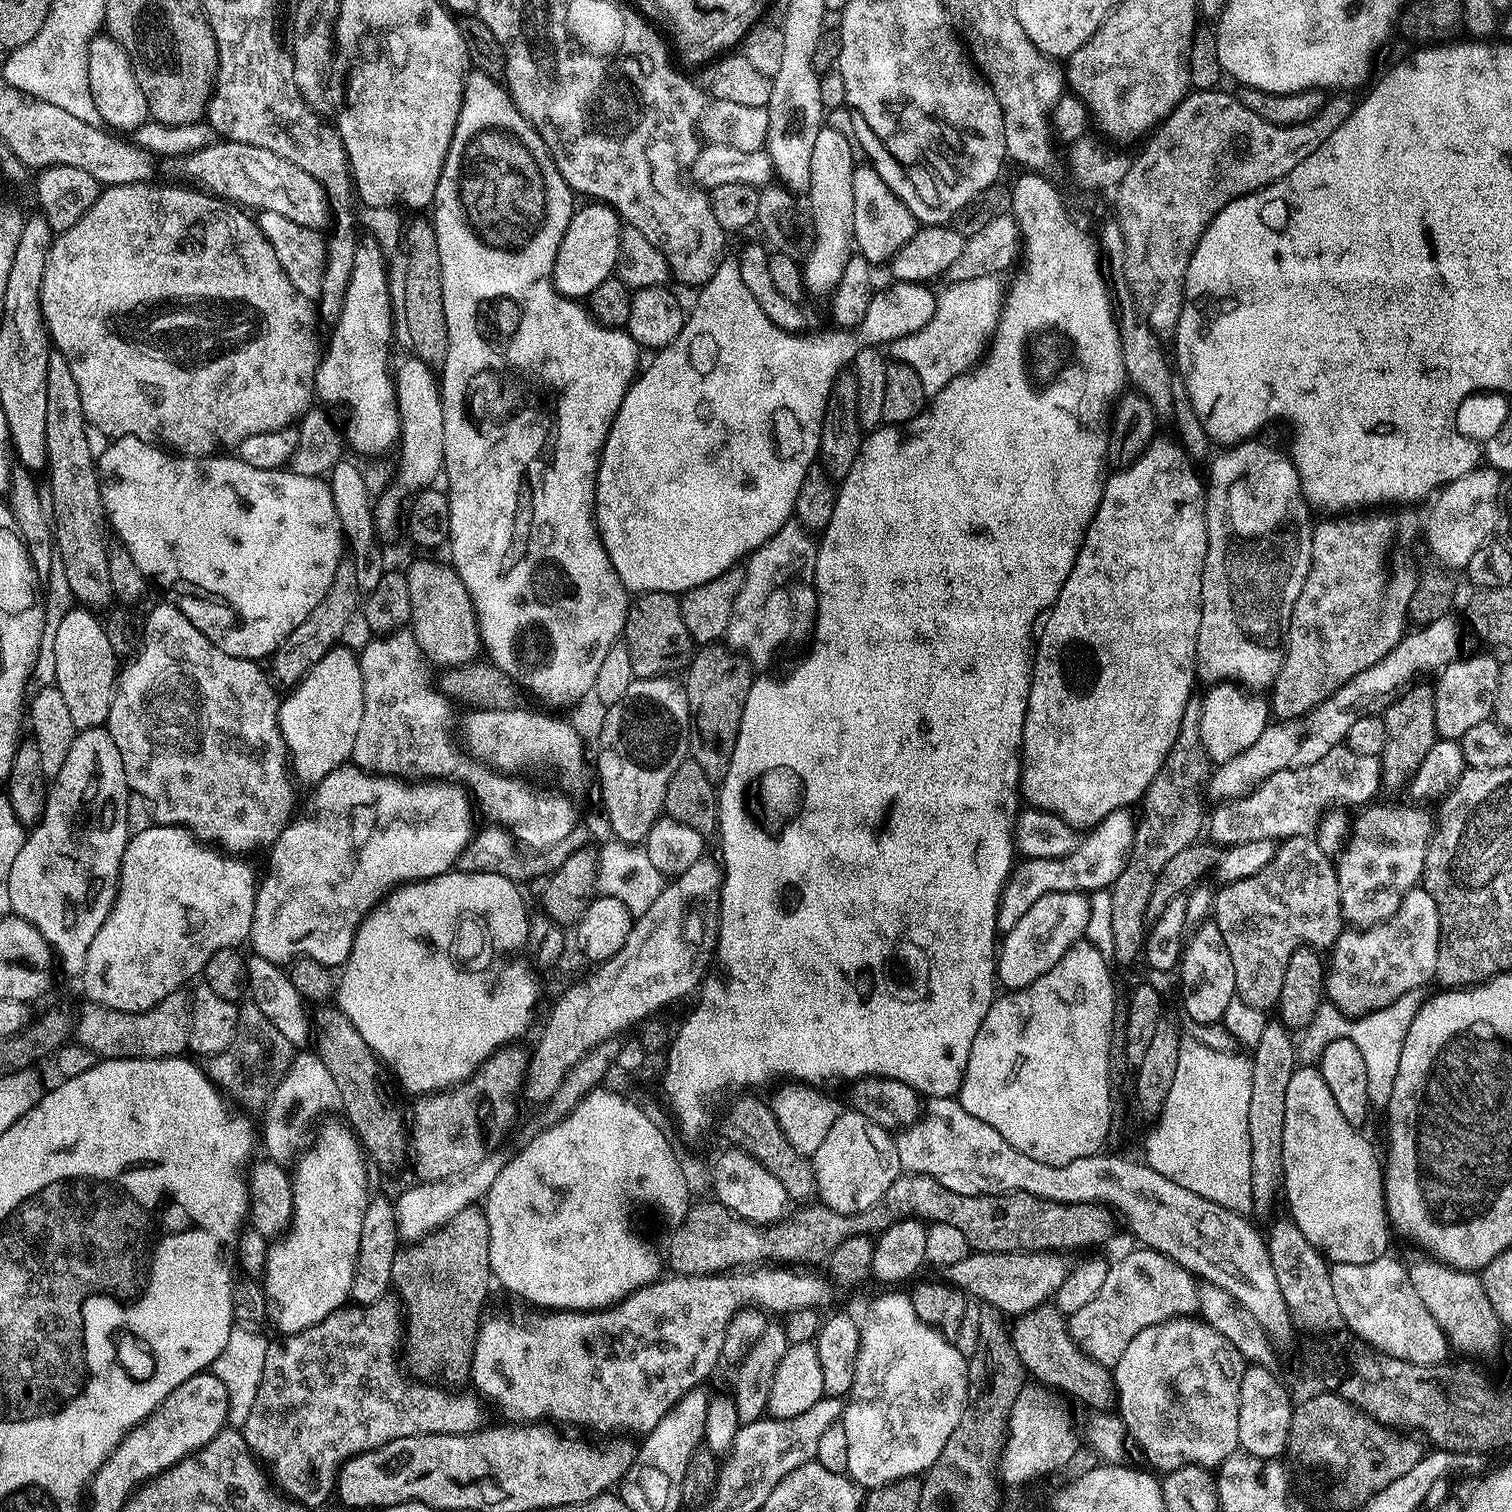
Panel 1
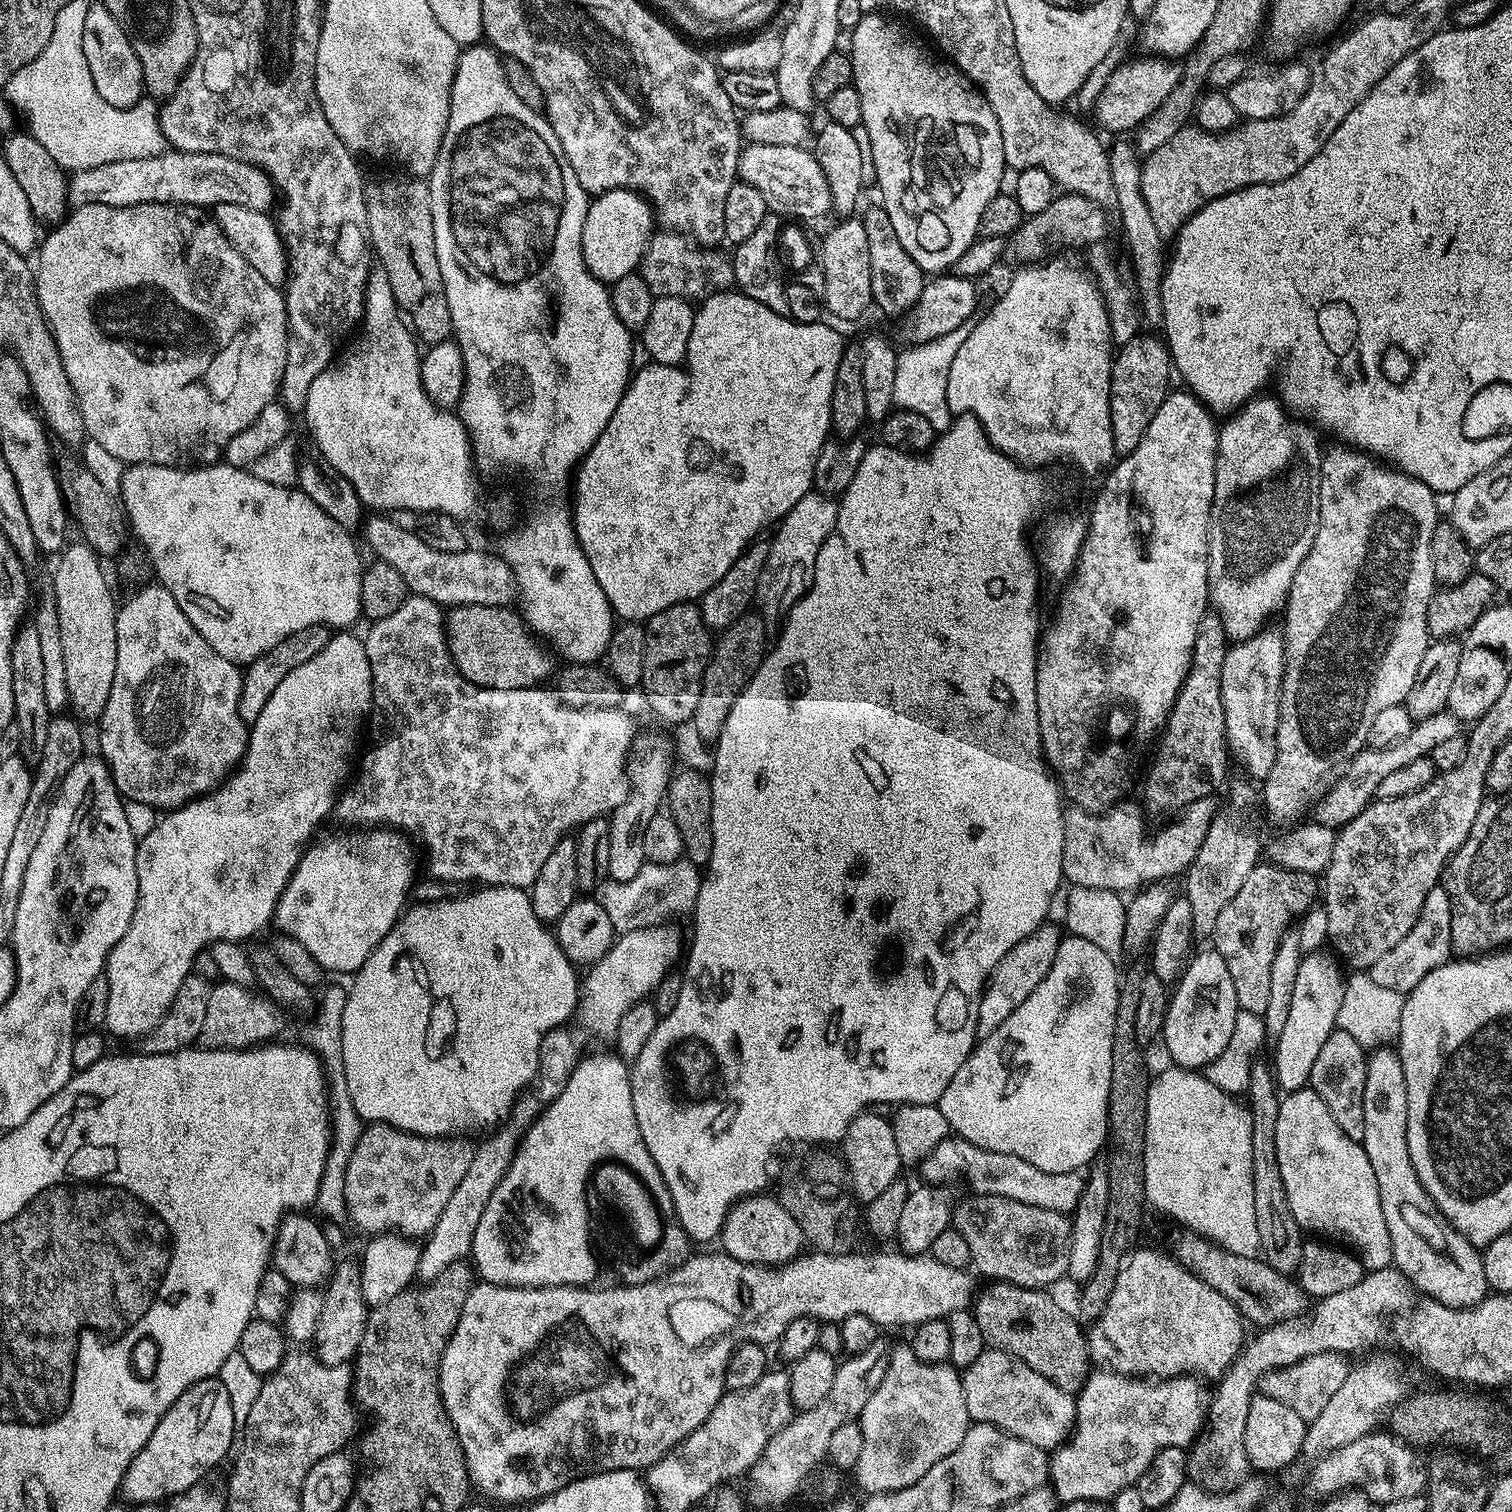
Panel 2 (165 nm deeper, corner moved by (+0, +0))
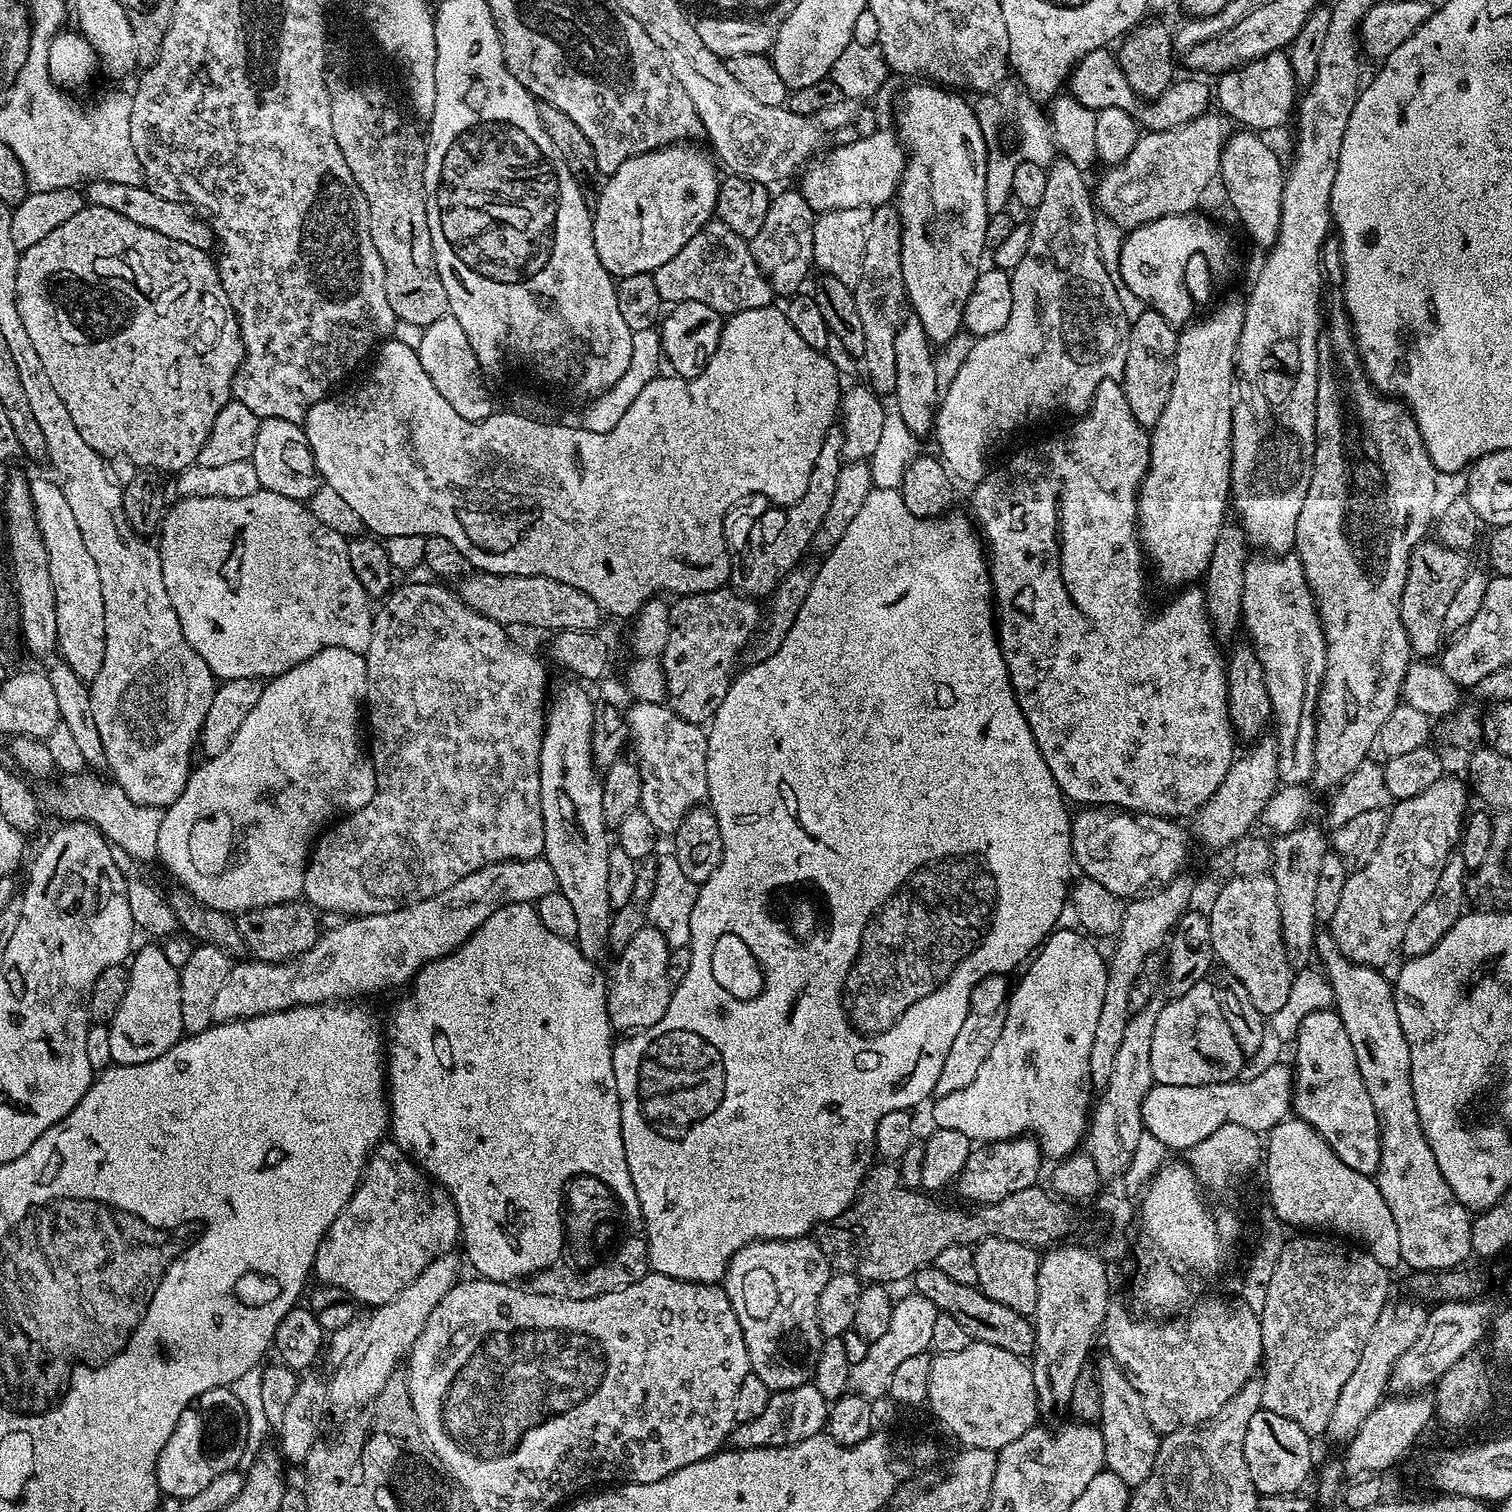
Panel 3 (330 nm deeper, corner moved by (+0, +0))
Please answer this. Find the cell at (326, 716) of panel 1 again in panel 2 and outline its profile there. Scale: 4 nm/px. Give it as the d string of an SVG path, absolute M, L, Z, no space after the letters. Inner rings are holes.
M340 630L329 635L326 646L322 646L322 650L318 650L318 654L314 654L314 658L310 658L310 662L302 662L302 666L290 670L290 674L286 674L286 678L282 678L278 690L274 690L274 694L270 694L266 706L262 706L258 718L250 725L247 752L241 758L235 771L225 779L219 788L213 788L205 796L191 800L183 808L174 808L167 814L161 815L156 821L154 830L150 830L150 834L139 837L136 845L138 902L134 906L130 926L126 926L126 934L122 934L122 938L114 946L114 950L110 950L108 963L105 964L102 973L110 986L110 999L106 1001L106 1018L103 1023L103 1027L109 1033L112 1031L116 1036L142 1038L147 1032L153 1032L158 1026L158 1022L162 1022L166 1010L170 1010L184 979L193 975L192 967L199 952L205 951L218 940L251 941L256 938L251 938L251 936L258 935L267 924L273 923L282 890L290 882L298 862L304 856L305 848L309 847L310 841L313 839L312 831L315 830L316 824L323 822L327 812L329 815L333 811L338 793L345 787L346 781L353 771L354 761L358 756L356 743L360 740L360 727L363 724L365 727L366 717L372 711L370 658L366 658L366 646L363 639L359 635L357 637L351 636L352 634L351 631Z

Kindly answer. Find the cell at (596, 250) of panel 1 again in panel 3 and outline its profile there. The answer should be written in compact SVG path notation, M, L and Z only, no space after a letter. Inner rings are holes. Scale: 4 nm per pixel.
M688 142L655 148L653 152L622 162L622 166L618 166L618 170L605 179L608 181L604 189L603 184L599 189L601 192L596 204L594 200L592 233L594 250L598 250L602 266L606 266L614 278L655 272L658 266L662 266L662 262L670 262L670 258L674 258L674 254L678 254L678 250L682 250L682 246L686 246L686 242L690 242L690 238L694 238L694 234L698 234L698 230L713 219L722 176L716 173L717 165L713 157L705 152L699 152L696 146Z

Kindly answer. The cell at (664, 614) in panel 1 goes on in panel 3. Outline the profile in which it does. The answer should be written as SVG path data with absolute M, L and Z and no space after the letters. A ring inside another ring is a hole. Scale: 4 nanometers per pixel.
M728 586L671 601L670 634L662 655L662 663L668 691L666 704L674 714L678 714L678 718L704 726L711 721L718 706L722 706L722 698L726 698L726 690L734 679L732 667L736 664L736 655L745 651L754 633L761 627L762 608L756 604L759 603L755 599L745 598Z

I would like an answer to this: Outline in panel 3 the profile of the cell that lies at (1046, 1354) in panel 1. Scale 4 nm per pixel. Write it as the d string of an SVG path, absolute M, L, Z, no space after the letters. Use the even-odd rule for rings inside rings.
M924 1265L910 1278L914 1284L913 1291L934 1302L937 1311L950 1314L957 1319L973 1341L977 1343L998 1346L999 1349L1010 1350L1019 1357L1031 1355L1035 1348L1035 1327L1033 1323L1020 1312L1010 1310L1000 1302L994 1302L979 1287L959 1285L952 1281L936 1265Z

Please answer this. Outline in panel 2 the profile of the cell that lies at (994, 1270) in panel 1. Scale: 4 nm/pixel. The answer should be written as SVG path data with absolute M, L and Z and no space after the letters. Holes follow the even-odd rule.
M715 1250L716 1252L708 1252L705 1256L693 1254L689 1256L681 1268L675 1268L666 1276L660 1276L657 1280L651 1280L645 1284L624 1284L620 1288L596 1288L597 1286L577 1286L575 1284L559 1284L558 1286L550 1286L549 1288L509 1288L502 1284L490 1284L487 1282L473 1283L471 1290L466 1298L466 1306L462 1306L462 1314L458 1318L458 1326L453 1330L452 1337L448 1339L446 1350L440 1359L440 1397L444 1403L446 1414L450 1418L452 1428L456 1432L456 1437L460 1443L460 1449L464 1451L464 1465L468 1467L468 1479L471 1487L476 1488L484 1496L489 1496L492 1500L497 1500L500 1504L512 1504L515 1500L524 1500L523 1502L535 1502L543 1500L545 1496L552 1496L560 1488L566 1487L570 1482L581 1480L583 1476L593 1476L599 1472L609 1472L610 1470L647 1470L652 1468L656 1462L661 1460L665 1454L674 1446L678 1446L684 1441L687 1436L694 1430L698 1430L698 1426L702 1426L702 1422L706 1422L706 1418L710 1416L710 1410L714 1410L714 1406L718 1404L725 1394L724 1379L726 1378L726 1362L730 1362L730 1354L740 1344L763 1344L765 1346L775 1345L781 1334L786 1330L786 1326L790 1326L792 1320L797 1320L799 1316L809 1316L814 1320L821 1322L839 1322L847 1318L850 1314L866 1314L866 1318L870 1318L870 1322L874 1322L881 1329L892 1328L895 1324L909 1324L915 1326L917 1324L925 1324L931 1320L943 1320L952 1312L957 1312L963 1308L968 1308L973 1303L974 1293L977 1291L978 1285L972 1281L973 1273L971 1271L955 1268L954 1266L942 1266L942 1262L938 1262L931 1254L922 1256L905 1256L899 1250L893 1252L859 1252L853 1250L851 1252L818 1252L815 1250L809 1251L807 1254L801 1254L795 1260L787 1260L785 1264L769 1266L766 1264L747 1264L746 1262L738 1262L738 1258L727 1256L723 1250Z

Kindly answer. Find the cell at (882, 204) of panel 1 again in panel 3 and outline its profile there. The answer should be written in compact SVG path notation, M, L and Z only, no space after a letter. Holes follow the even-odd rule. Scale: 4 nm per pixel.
M905 315L898 334L894 338L894 370L896 371L895 411L900 414L906 426L916 438L922 438L933 431L936 423L936 409L942 390L936 377L934 345L929 340L922 322L916 315Z

